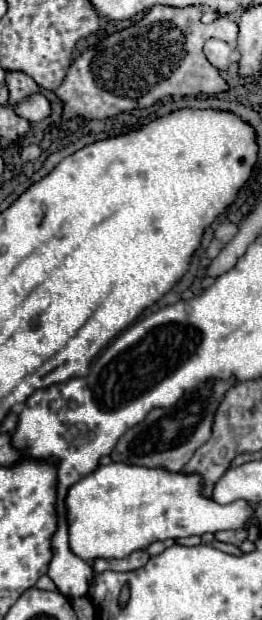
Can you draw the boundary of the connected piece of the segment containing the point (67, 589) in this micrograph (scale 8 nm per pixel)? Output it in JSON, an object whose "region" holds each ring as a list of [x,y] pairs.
{"region":[[[57,509],[57,531],[51,541],[53,559],[49,563],[49,577],[65,597],[83,597],[89,591],[91,567],[83,559],[77,559],[73,551],[69,551],[67,537],[65,513]]]}

